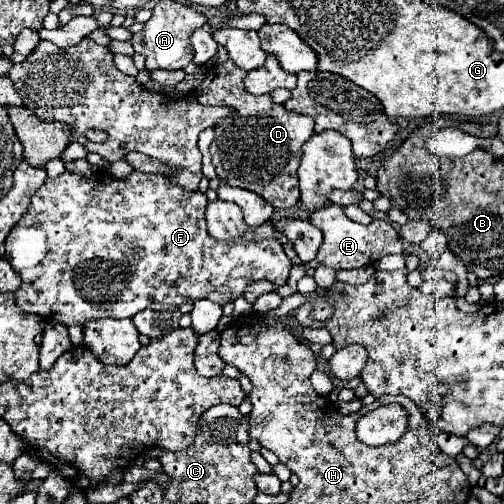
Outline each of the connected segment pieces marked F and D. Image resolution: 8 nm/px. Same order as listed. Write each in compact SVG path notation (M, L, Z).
M99 170L97 174L93 174L89 178L79 176L79 174L71 174L71 172L65 172L59 178L47 178L45 184L31 198L31 206L29 206L27 214L21 218L21 222L17 222L17 226L13 226L13 230L9 232L9 236L5 240L5 258L13 266L13 270L21 276L21 286L15 292L17 306L23 312L39 314L41 318L45 318L53 324L59 322L59 324L69 326L69 324L83 324L83 322L107 318L107 316L109 318L131 318L137 312L145 310L153 302L165 302L165 304L179 306L183 302L195 302L199 298L207 298L207 300L217 302L217 304L227 304L227 302L233 302L237 296L241 296L249 282L257 282L257 280L269 280L277 286L285 284L287 278L289 278L291 260L285 256L283 244L279 240L261 240L261 242L247 242L247 240L217 242L217 240L213 240L207 234L207 228L205 228L205 208L207 208L207 204L209 204L209 200L207 200L205 194L187 192L161 174L133 172L129 178L117 180L117 178L111 178L107 172Z
M227 60L211 66L203 82L195 88L195 96L203 104L231 106L237 114L225 118L215 126L215 140L211 142L211 160L217 176L229 186L245 188L265 198L275 208L293 208L299 202L297 168L301 162L301 146L313 136L313 118L293 114L281 104L273 104L271 96L253 96L243 88L245 70Z

